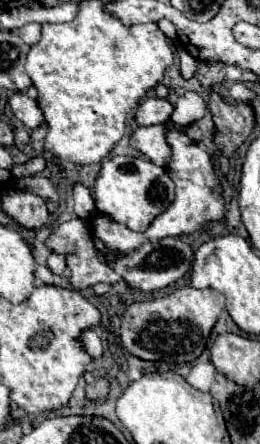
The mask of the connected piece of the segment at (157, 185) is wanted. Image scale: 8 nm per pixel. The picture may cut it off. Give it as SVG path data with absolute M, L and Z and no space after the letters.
M112 156L102 162L92 194L96 198L96 210L100 214L106 214L116 222L126 224L130 230L144 232L150 222L172 204L174 182L162 166L156 166L146 158Z

